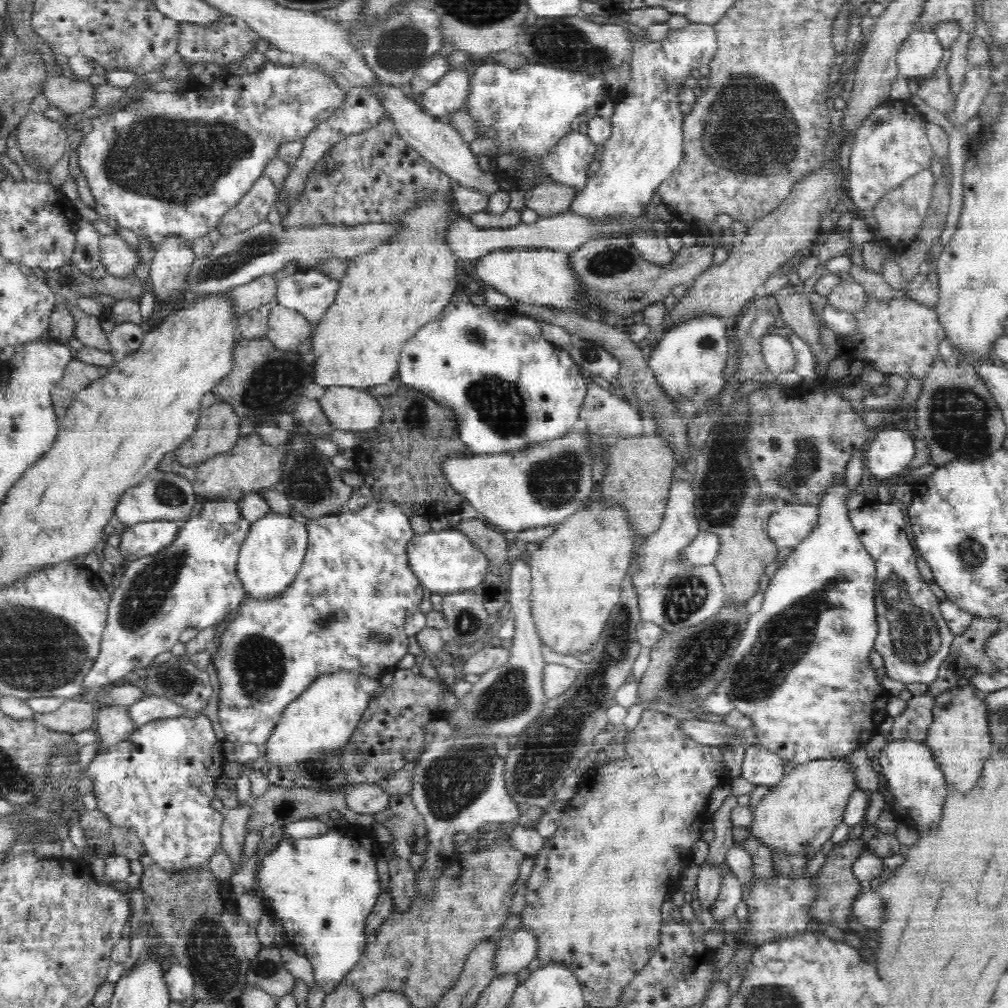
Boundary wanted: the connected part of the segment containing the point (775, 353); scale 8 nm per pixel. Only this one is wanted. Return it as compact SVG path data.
M773 331L766 333L761 340L761 351L768 369L774 373L774 376L781 372L794 371L796 357L788 336L784 337Z

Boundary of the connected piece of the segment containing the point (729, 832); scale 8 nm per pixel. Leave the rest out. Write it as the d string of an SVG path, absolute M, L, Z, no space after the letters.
M730 795L722 802L722 806L713 814L715 837L710 842L710 850L704 863L724 865L728 849L734 844L733 828L730 820L732 809L738 805L738 797Z

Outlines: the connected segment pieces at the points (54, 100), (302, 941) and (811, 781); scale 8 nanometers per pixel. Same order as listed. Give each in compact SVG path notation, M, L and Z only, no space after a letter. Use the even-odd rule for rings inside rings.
M48 76L43 85L42 94L45 94L50 106L56 106L69 116L74 113L92 114L92 106L96 104L94 86L84 80L70 80L66 76Z
M330 828L330 832L310 838L283 838L276 848L264 855L255 872L257 890L269 900L272 915L280 920L288 942L304 948L304 956L313 968L315 984L326 994L332 993L348 970L359 961L367 941L365 920L381 893L376 861L372 848L366 850L358 840Z
M831 758L800 763L752 809L753 822L749 824L749 831L771 851L784 850L809 858L821 850L834 828L842 824L844 810L856 788L852 762Z

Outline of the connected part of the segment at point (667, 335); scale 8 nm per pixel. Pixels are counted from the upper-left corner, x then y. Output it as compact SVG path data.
M716 316L691 319L664 332L662 340L648 355L648 366L661 388L673 400L681 402L681 410L686 416L695 416L705 402L717 396L725 388L724 366L728 360L728 337L726 330L732 325Z

